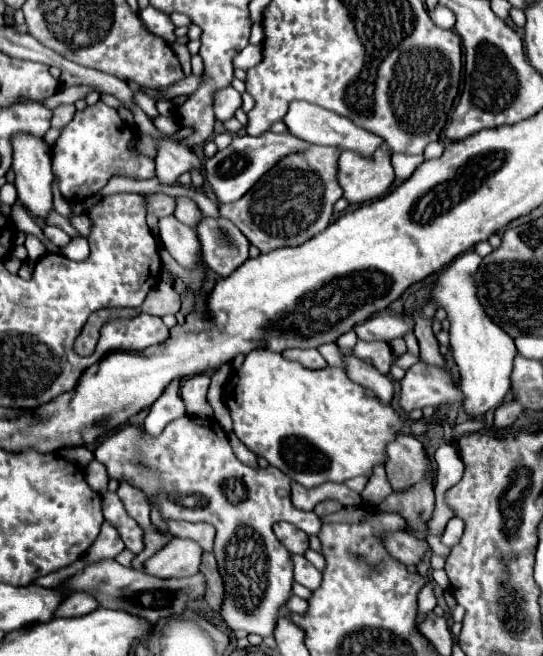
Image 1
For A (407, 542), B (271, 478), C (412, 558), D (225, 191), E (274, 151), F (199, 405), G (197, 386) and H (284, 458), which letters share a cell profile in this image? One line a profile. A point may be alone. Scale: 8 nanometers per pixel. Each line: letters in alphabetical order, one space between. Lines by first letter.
A C
B
D E
F G
H

